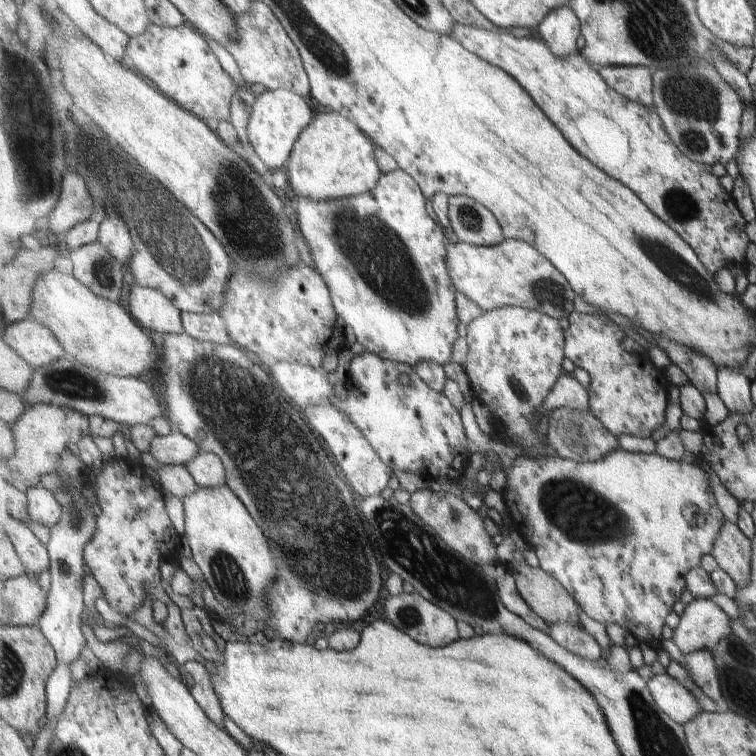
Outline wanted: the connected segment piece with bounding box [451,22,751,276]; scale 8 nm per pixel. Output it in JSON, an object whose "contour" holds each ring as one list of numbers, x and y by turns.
{"contour":[[457,22,451,36,459,39,467,50,473,51,475,54,478,54,481,58,484,58,487,62,491,62,491,64,494,64,495,66,501,66,503,70,508,71,511,76,514,76,521,83,521,86,524,86,525,90,529,91,529,94,532,95,532,97,537,101,537,104,545,111,545,114,548,114,551,122,557,126,557,128,561,131,561,134,564,134,566,139,577,150,579,150,583,156,587,157,591,162,593,162,593,164,601,167,613,178,625,183,625,186,628,186,631,190,633,190,633,192,637,194,637,196,655,214,657,214,657,216,660,216,665,222,668,222,669,226,672,226,673,230,676,230,693,247,693,250,697,251,697,256,699,256,701,262,707,267,707,270,709,270,711,274,716,276,722,268,727,267,727,265,731,263,735,264,741,259,741,255,745,252,745,250,747,250,747,246,751,244,751,240,749,240,749,236,747,236,747,230,745,230,745,228,747,228,748,220,743,218,743,216,739,213,739,208,735,207,735,203,733,203,734,196,731,192,727,192,727,190,725,190,725,186,721,184,720,176,713,174,712,171,709,172,709,170,707,170,707,166,703,163,695,162,679,150,679,147,673,142,668,130,665,128,660,114,657,114,655,109,629,100,621,95,619,91,616,91,613,87,610,87,608,82,604,81,604,78,600,75,600,72,598,72,596,67,591,63,588,64,587,60,583,60,583,56,581,56,580,52,572,54,570,57,564,59,554,55,551,47,540,36,538,36,538,38,515,36,515,34,511,34,503,28,500,28,499,31,487,30,486,28,481,27,460,25]]}

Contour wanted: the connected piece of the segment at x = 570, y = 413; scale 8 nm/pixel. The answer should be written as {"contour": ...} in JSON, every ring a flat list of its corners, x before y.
{"contour":[[561,407,556,409,548,420,548,433,549,442,553,444,556,452,563,458,573,458,578,462,597,462,603,457,611,454,613,451,619,449,619,440,617,437,606,427,606,424,599,420,590,410,585,409,575,410,569,407]]}

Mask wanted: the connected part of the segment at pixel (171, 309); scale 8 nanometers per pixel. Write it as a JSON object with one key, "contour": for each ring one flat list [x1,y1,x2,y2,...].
{"contour":[[135,284,129,294,130,312,141,326,163,335,185,333,182,310,163,292]]}

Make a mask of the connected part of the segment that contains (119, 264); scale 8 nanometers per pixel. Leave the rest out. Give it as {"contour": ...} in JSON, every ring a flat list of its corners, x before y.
{"contour":[[91,243,81,248,68,248,68,254,73,264,73,275,79,282,85,283,95,294,117,303,123,292,123,261,116,259,105,245]]}

